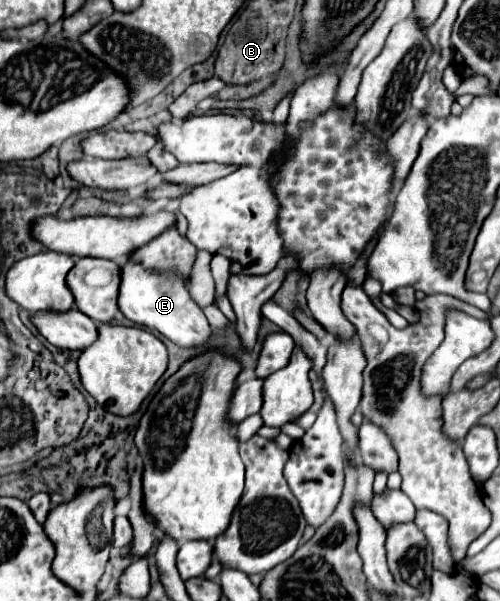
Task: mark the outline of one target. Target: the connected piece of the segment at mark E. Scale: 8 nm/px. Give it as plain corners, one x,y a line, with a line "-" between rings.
124,263
122,265
122,283
120,283
120,297
118,297
120,311
146,329
154,329
174,341
178,347
192,347
192,349
210,349
212,327
202,313
202,309
192,301
186,285
182,279
170,275
158,275
154,271
146,271
142,265

